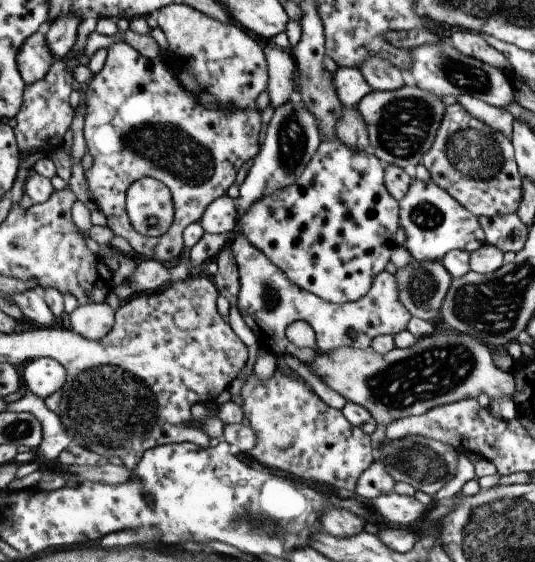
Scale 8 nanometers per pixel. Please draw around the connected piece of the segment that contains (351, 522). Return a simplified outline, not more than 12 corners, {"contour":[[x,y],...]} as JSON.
{"contour":[[339,508],[324,510],[321,529],[336,538],[362,534],[363,518]]}

